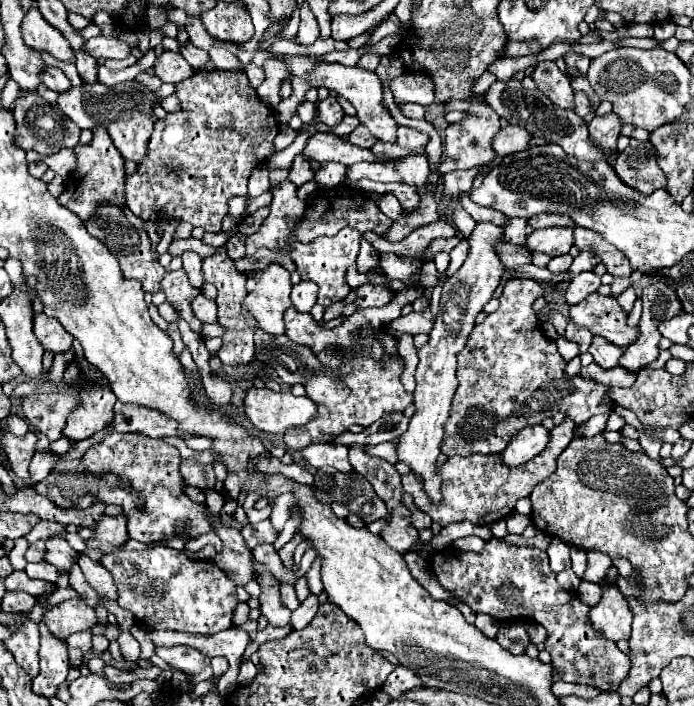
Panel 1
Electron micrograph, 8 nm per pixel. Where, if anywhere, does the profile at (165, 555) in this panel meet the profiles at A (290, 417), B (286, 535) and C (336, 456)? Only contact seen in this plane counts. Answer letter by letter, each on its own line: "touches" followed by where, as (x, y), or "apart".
A: apart
B: apart
C: apart

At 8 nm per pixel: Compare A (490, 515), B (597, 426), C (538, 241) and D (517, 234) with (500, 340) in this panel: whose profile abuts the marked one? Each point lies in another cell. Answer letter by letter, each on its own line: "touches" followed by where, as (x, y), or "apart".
A: touches (472, 454)
B: touches (592, 416)
C: apart
D: apart

